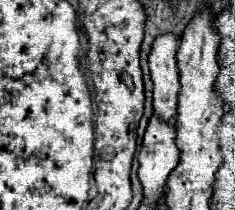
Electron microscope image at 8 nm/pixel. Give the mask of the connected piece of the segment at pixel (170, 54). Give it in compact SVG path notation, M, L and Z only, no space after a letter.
M164 33L154 39L150 51L150 73L154 81L154 113L162 119L170 119L178 109L180 71L178 71L178 37Z

